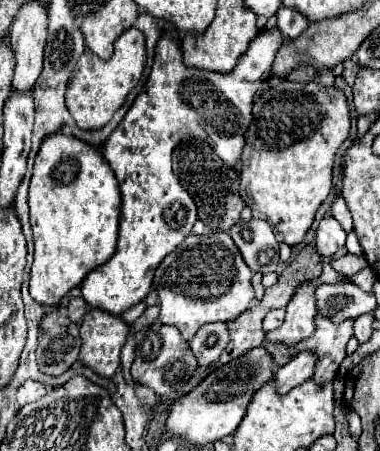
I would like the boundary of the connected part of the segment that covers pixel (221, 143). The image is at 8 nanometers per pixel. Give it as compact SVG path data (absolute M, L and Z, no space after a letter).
M279 27L259 31L231 73L213 73L187 67L181 55L181 43L173 35L159 39L155 63L143 93L103 147L103 157L111 165L121 191L119 243L113 257L83 279L81 297L87 305L121 315L145 299L155 269L181 245L197 221L197 207L171 169L173 151L177 145L195 137L211 145L229 167L237 167L245 145L245 131L251 123L253 97L261 81L271 75L275 55L285 41Z

